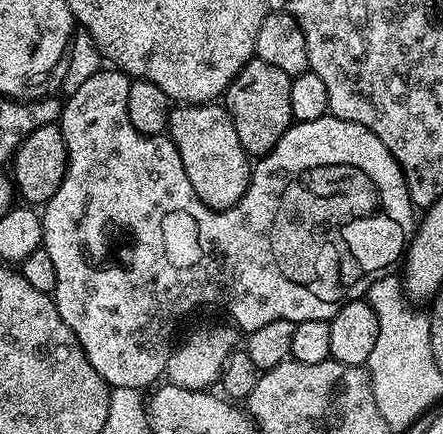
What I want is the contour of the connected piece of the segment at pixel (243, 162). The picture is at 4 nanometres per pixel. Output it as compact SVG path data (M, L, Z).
M178 104L170 108L167 136L179 151L183 171L187 171L187 179L195 195L199 195L204 205L223 210L243 199L251 176L251 157L243 143L239 143L235 123L231 123L231 115L225 110L224 104Z

